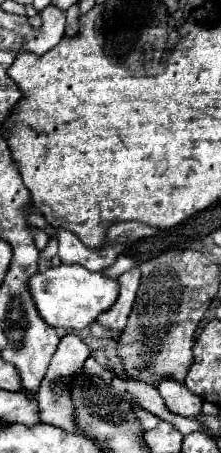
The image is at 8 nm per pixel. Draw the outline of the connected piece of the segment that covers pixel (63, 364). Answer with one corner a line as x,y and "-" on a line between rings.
67,334
61,338
59,342
59,348
57,352
53,354
51,358
51,364
49,364
49,370
41,382
41,388
37,390
35,398
37,398
37,406
39,406
39,418
41,422
45,424
53,424
53,426
59,426
61,430
65,432
71,432
71,434
79,434
79,436
87,436
81,428
75,426
75,410
73,410
73,402
71,402
71,394
69,394
69,384
75,376
79,376
83,370
83,362
89,358
89,348
83,340
79,340
77,336
73,334

